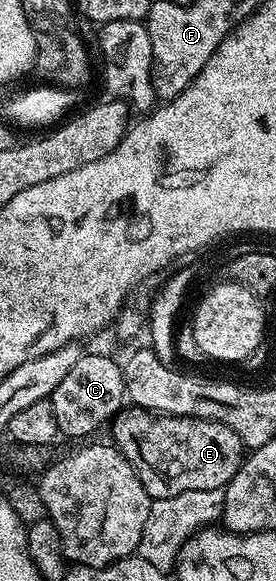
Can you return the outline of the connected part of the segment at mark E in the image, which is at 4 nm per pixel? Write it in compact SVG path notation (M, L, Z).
M127 407L112 421L112 443L136 470L151 500L176 498L188 490L225 489L244 459L241 438L228 426L195 416L164 416Z

